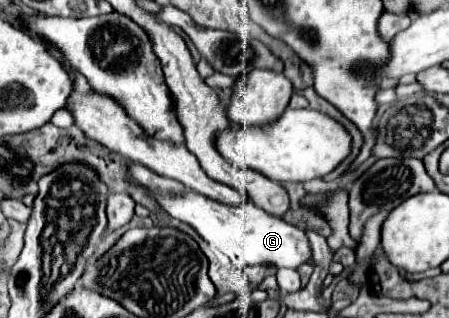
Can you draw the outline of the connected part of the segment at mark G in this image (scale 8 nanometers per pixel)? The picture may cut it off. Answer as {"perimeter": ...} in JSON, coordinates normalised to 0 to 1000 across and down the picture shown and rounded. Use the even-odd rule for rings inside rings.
{"perimeter":[[[416,601],[399,619],[350,619],[354,645],[390,689],[421,701],[470,777],[501,796],[523,840],[555,840],[555,833],[608,833],[617,846],[644,840],[661,846],[666,833],[684,827],[693,814],[693,770],[675,720],[608,682],[577,657],[563,638],[541,638],[532,651],[492,645],[483,632],[470,632],[443,607]]]}

